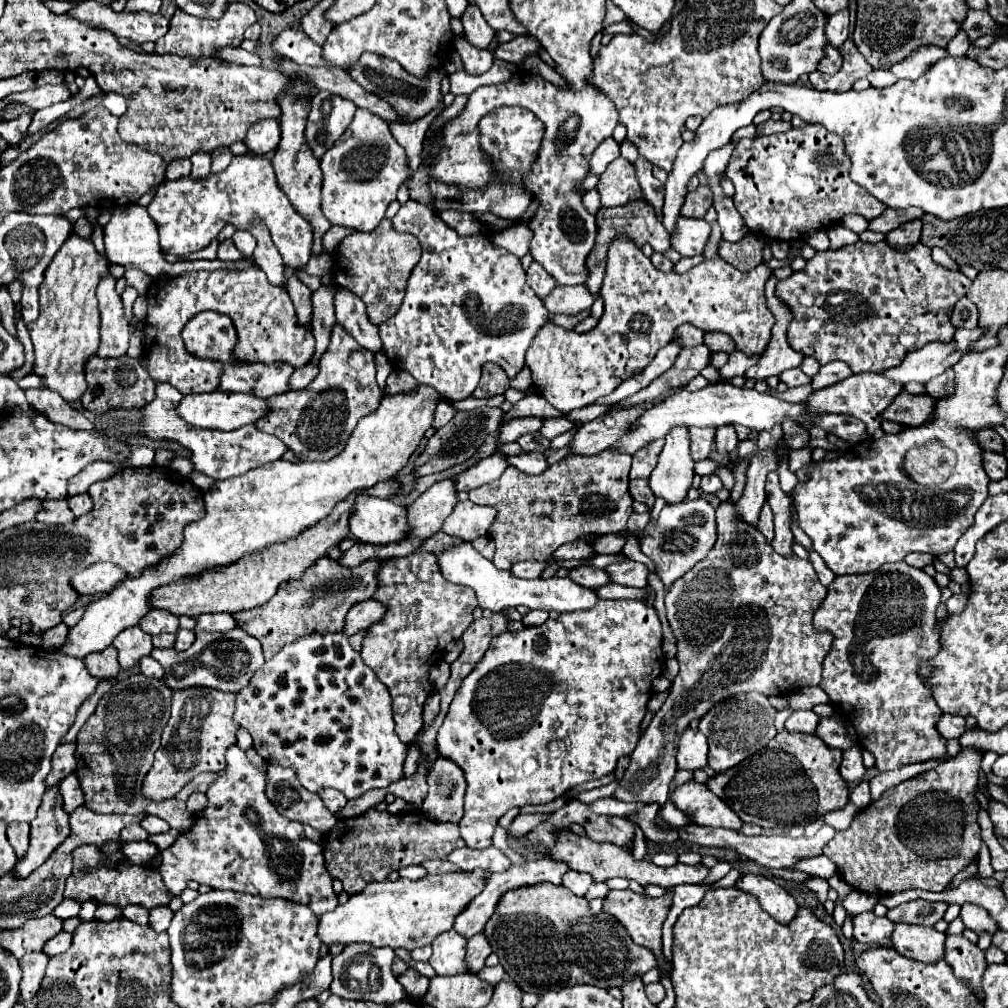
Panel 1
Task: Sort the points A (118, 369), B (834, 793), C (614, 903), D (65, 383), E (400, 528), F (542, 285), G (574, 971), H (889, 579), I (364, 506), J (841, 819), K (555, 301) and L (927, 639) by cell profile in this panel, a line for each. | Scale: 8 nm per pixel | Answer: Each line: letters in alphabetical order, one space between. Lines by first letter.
A
B
C
D
E I
F
G
H L
J
K

